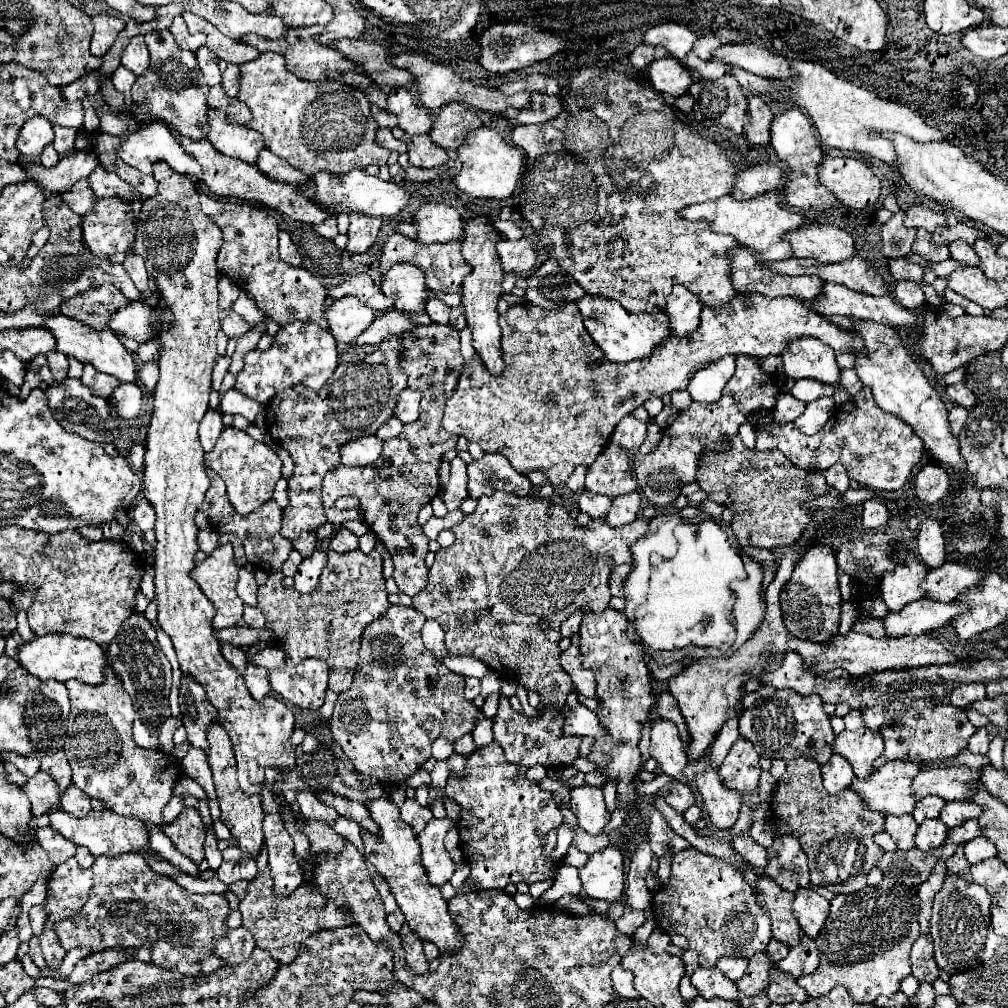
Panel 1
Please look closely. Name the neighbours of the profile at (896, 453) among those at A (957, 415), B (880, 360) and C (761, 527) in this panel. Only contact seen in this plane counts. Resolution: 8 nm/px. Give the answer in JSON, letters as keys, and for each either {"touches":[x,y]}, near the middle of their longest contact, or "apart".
{"A":"apart","B":{"touches":[896,416]},"C":{"touches":[788,459]}}

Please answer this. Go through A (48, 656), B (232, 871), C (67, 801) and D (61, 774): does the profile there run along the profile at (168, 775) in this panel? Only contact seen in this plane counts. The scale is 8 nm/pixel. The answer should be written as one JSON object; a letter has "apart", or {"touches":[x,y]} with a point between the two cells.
{"A":{"touches":[89,684]},"B":"apart","C":{"touches":[82,790]},"D":{"touches":[68,764]}}

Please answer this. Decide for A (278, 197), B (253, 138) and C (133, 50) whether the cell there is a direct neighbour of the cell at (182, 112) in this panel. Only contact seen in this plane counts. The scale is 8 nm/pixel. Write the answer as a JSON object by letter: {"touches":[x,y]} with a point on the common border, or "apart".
{"A":{"touches":[186,135]},"B":{"touches":[207,123]},"C":{"touches":[149,56]}}

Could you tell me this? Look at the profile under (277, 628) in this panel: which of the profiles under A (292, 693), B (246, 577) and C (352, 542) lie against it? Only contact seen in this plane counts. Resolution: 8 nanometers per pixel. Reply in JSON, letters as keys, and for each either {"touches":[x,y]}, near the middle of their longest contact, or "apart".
{"A":{"touches":[314,658]},"B":{"touches":[257,595]},"C":{"touches":[342,552]}}

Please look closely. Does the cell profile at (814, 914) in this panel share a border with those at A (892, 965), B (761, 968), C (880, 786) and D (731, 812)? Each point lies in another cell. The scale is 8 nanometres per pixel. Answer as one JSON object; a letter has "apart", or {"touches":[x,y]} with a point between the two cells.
{"A":{"touches":[824,921]},"B":"apart","C":"apart","D":"apart"}

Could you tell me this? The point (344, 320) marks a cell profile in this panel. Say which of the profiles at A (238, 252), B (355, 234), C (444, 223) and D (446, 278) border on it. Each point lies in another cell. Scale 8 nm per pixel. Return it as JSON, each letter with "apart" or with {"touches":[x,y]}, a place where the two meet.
{"A":{"touches":[324,315]},"B":"apart","C":"apart","D":"apart"}

